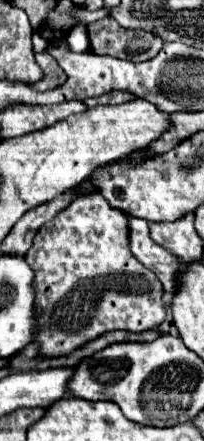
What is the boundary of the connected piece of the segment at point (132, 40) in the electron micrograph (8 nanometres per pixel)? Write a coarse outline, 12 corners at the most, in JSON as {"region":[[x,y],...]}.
{"region":[[113,18],[87,26],[89,40],[107,40],[107,54],[149,60],[163,42],[125,30]]}

